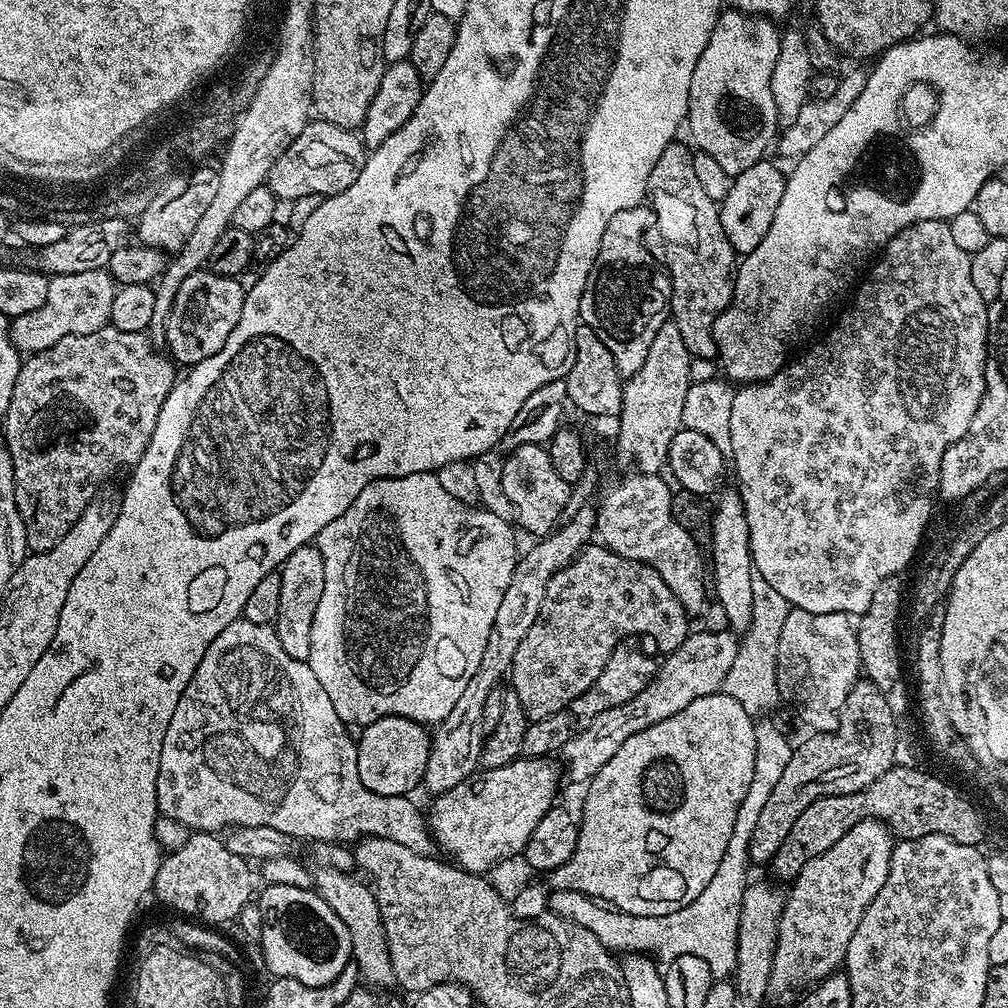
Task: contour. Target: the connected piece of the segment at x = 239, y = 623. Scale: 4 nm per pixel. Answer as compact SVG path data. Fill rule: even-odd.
M243 618L235 620L206 650L202 662L194 670L190 682L184 686L184 693L174 706L174 718L170 718L170 726L164 728L166 738L160 741L162 754L158 762L158 786L156 787L156 807L160 816L174 819L182 823L189 830L196 832L219 833L230 828L258 828L270 826L270 830L282 830L282 834L295 838L297 841L307 842L356 842L365 836L376 836L386 839L396 845L406 846L414 854L428 854L434 848L434 841L425 817L408 801L407 795L383 796L374 794L362 786L358 778L358 754L356 744L348 737L349 725L338 718L334 710L334 702L330 702L330 694L322 690L318 678L310 670L307 662L298 658L290 658L286 650L282 650L282 642L278 642L275 631L267 624L255 624Z

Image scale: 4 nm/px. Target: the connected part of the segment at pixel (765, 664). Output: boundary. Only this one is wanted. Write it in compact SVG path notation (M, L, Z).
M750 568L752 581L752 622L737 645L734 666L727 672L721 682L721 691L734 698L739 705L754 716L766 716L770 710L780 704L780 691L777 688L777 654L778 643L786 618L791 612L791 604L766 578L759 573L758 568Z

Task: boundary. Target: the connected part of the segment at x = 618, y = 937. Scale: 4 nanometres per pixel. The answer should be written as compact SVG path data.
M768 722L765 728L759 730L760 739L756 741L754 754L754 778L750 778L750 790L746 790L746 798L742 798L742 806L738 806L738 818L734 818L734 830L730 833L730 842L726 842L726 854L722 854L722 862L718 862L714 878L706 882L706 890L702 890L702 894L698 894L694 902L667 912L665 916L631 916L597 906L578 892L560 888L549 895L547 911L553 916L565 916L575 923L582 920L582 926L594 933L609 950L628 948L624 950L631 950L636 954L657 952L660 956L668 956L667 958L693 956L702 958L702 962L710 966L713 978L731 977L735 973L738 958L742 898L750 883L750 877L747 876L748 868L750 869L750 838L754 834L754 826L758 826L762 806L766 806L770 794L774 794L774 786L782 779L794 751L793 745L784 741L784 736L776 729L775 723Z

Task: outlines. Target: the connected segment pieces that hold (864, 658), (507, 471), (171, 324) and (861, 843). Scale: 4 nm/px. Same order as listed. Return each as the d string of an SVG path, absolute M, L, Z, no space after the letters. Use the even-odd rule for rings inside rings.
M903 575L886 578L856 624L863 675L885 694L891 693L891 688L900 680L900 615L904 612L904 579Z
M536 442L520 444L503 461L500 470L500 485L510 498L514 520L520 523L532 538L541 538L551 533L561 523L563 508L567 504L570 484L563 480L554 468L549 449Z
M199 270L185 276L175 285L174 295L168 312L168 348L171 359L177 365L189 364L195 366L211 361L211 356L216 356L232 339L234 326L238 326L242 306L246 295L245 285L239 284L240 280L230 276L219 276L209 270Z
M863 820L830 850L802 866L776 931L776 953L768 979L771 995L784 996L795 988L811 989L843 965L854 930L858 930L870 902L878 898L878 890L886 882L893 847L894 836L887 824Z

